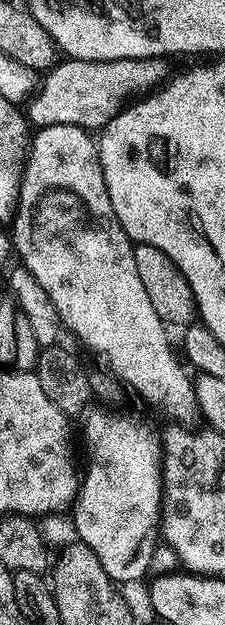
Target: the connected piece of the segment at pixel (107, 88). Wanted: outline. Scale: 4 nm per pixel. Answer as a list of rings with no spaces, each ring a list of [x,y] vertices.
[[[68,58],[67,60],[57,61],[56,65],[51,70],[47,71],[39,79],[38,89],[33,93],[32,97],[26,102],[26,117],[33,127],[39,128],[41,126],[57,126],[58,124],[66,124],[67,126],[81,126],[82,129],[89,132],[99,132],[103,130],[106,124],[110,124],[110,120],[114,120],[114,116],[119,114],[126,105],[126,99],[130,94],[132,96],[142,96],[147,92],[154,90],[160,83],[169,77],[170,69],[169,63],[162,58],[131,58],[130,60],[78,60],[77,58]]]

